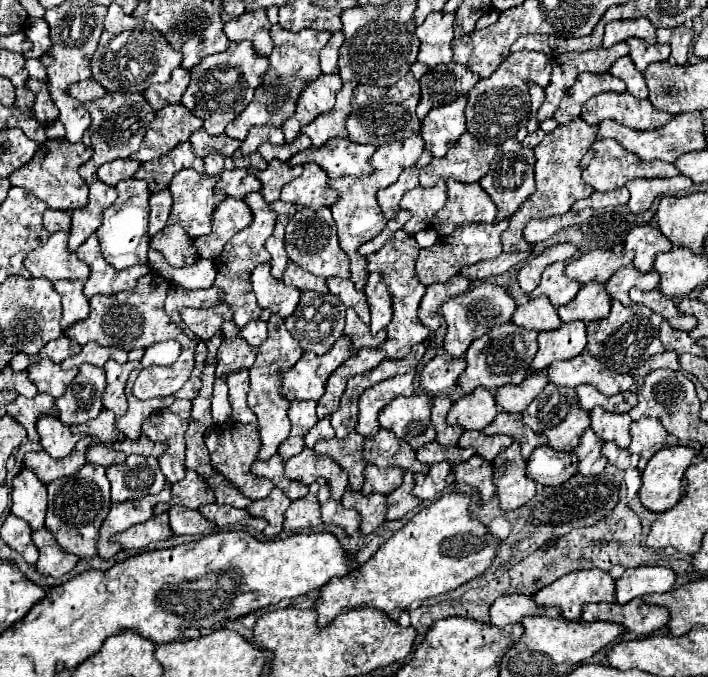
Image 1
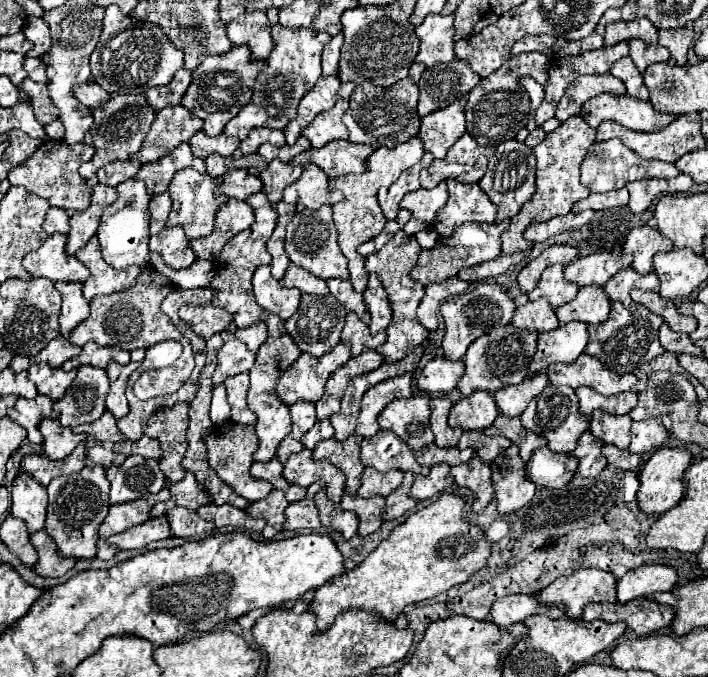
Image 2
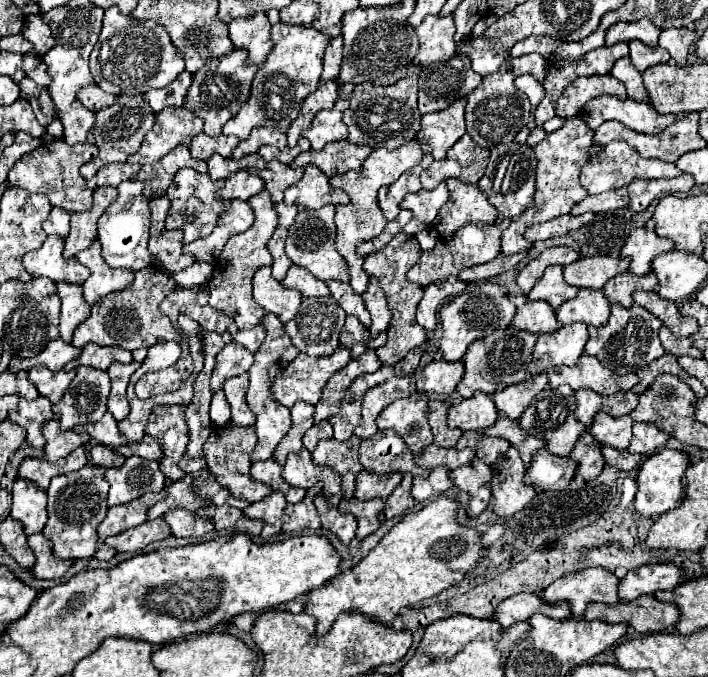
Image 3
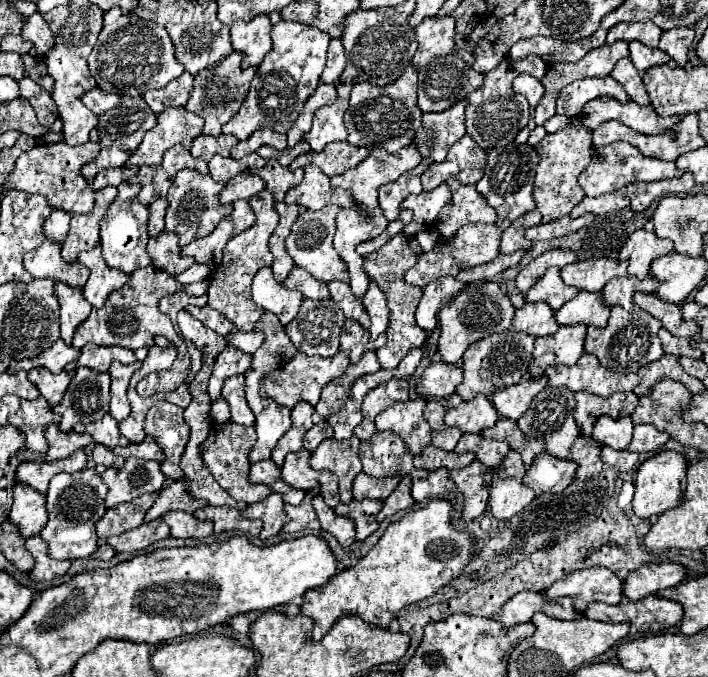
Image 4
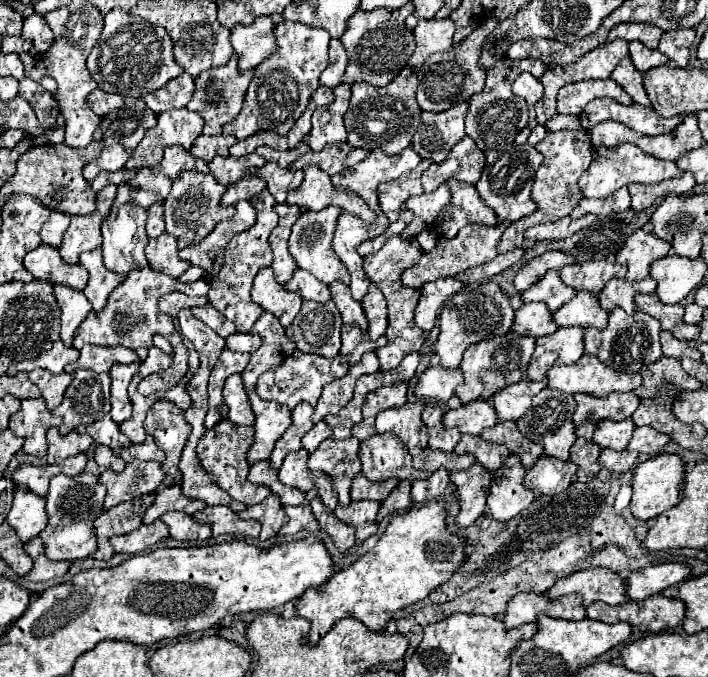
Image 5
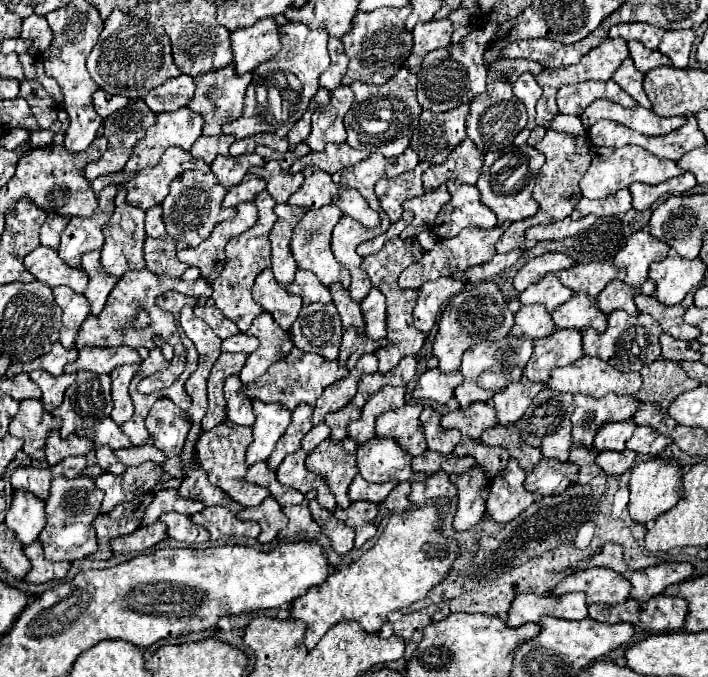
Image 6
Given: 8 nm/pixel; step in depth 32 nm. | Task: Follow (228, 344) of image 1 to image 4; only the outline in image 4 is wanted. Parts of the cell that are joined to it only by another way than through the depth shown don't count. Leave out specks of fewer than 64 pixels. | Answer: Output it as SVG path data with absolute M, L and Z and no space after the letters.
M226 346L216 362L214 362L214 372L210 376L210 384L208 384L208 394L210 394L210 402L216 402L220 396L222 396L222 386L224 386L224 380L228 376L234 376L234 374L244 374L246 368L250 366L250 360L252 356L246 354L246 352L240 352L236 348L230 348Z

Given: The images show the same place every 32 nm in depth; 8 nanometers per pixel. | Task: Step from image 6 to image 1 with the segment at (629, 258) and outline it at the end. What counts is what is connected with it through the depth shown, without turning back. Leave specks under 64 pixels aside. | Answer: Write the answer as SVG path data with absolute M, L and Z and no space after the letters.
M652 224L638 226L628 232L624 250L634 252L634 268L640 272L650 272L654 264L654 256L658 252L670 252L672 242Z

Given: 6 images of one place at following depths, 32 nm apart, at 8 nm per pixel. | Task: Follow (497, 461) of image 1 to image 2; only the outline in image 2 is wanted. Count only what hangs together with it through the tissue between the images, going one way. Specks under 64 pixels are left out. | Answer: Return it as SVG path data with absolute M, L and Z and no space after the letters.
M514 444L492 462L492 486L496 508L502 516L520 510L534 498L534 484L526 480L526 464L520 460Z

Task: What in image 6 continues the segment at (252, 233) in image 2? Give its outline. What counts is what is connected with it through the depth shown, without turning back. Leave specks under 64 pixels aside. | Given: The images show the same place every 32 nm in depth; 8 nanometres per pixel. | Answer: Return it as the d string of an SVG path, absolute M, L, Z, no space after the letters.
M266 190L260 192L254 198L254 204L258 206L258 222L250 230L242 232L240 236L234 236L226 244L226 266L224 266L224 272L212 284L212 288L214 288L214 292L212 292L214 304L224 312L226 318L236 322L240 332L246 332L248 326L252 324L252 320L258 314L262 314L262 308L252 298L252 286L254 286L256 276L264 268L270 268L270 240L268 240L268 234L272 230L272 224L276 222L276 216L274 216L276 202L272 200L272 196Z

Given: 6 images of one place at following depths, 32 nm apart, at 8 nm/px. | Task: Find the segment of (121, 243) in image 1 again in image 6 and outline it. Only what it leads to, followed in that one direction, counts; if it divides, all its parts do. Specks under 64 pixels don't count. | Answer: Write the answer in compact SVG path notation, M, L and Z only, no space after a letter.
M118 186L118 196L116 196L116 210L114 216L110 218L108 226L104 226L104 248L102 248L102 268L104 272L112 276L122 276L128 270L142 270L144 264L144 254L142 254L142 244L146 240L144 232L144 212L136 206L130 206L126 200L124 186Z

